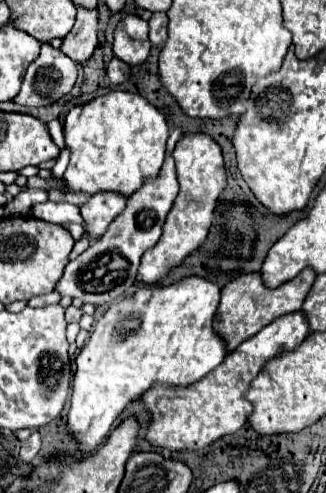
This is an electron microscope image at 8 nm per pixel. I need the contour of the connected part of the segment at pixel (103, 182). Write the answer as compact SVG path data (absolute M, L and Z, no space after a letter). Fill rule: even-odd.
M111 90L87 104L73 106L65 118L65 144L71 150L71 162L63 174L67 190L87 194L117 190L131 196L145 178L159 172L167 138L165 116L141 94Z

